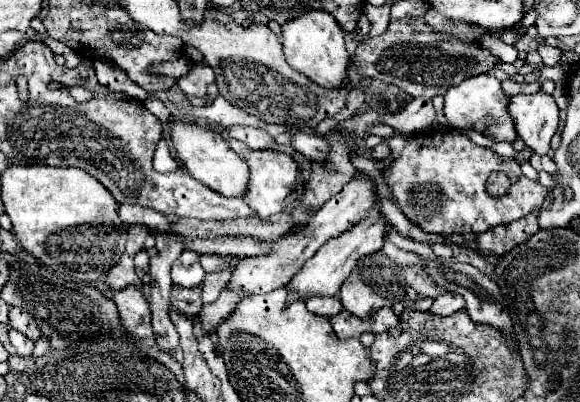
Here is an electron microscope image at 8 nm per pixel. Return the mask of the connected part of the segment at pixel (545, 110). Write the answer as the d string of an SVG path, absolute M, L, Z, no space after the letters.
M543 91L535 95L517 95L509 103L511 117L523 143L539 155L551 151L551 137L559 127L559 109L555 99Z

